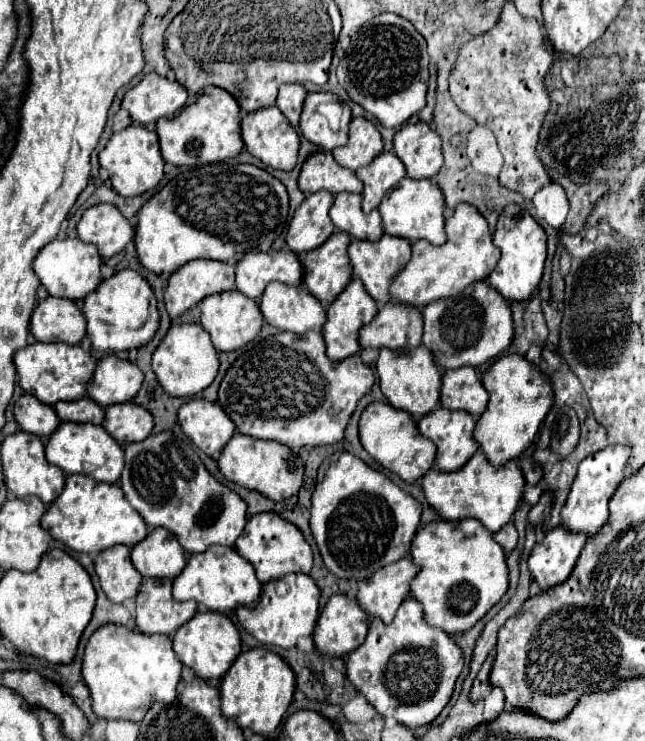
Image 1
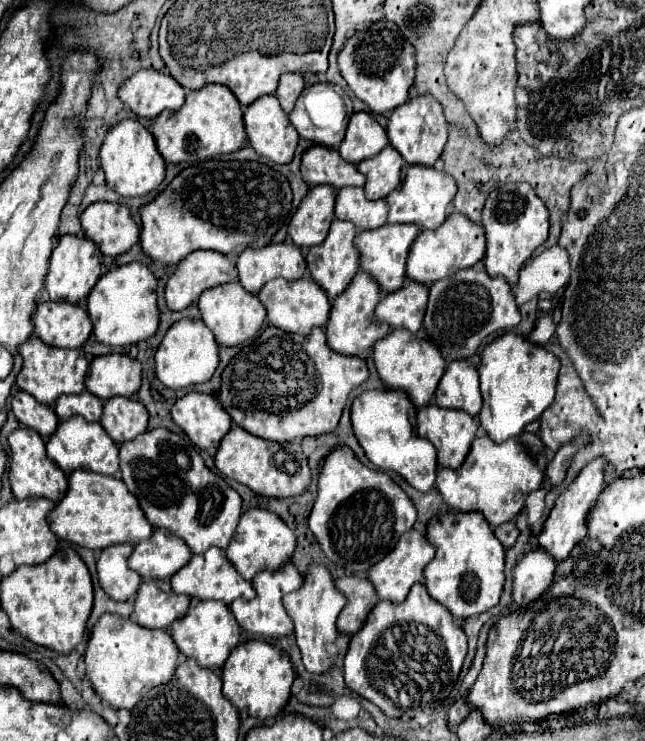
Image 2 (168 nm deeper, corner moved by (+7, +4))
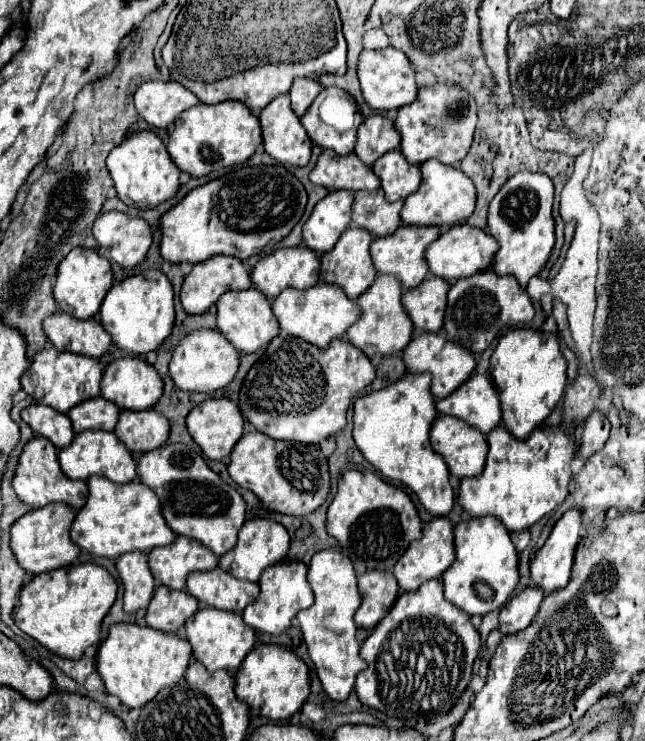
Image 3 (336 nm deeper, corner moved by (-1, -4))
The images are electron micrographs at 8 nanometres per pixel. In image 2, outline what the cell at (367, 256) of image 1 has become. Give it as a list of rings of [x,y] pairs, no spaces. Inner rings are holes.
[[[384,224],[376,230],[366,230],[356,236],[354,246],[360,254],[360,270],[370,274],[378,282],[378,286],[384,294],[396,292],[404,284],[404,280],[406,280],[404,266],[406,266],[408,248],[414,242],[414,238],[418,236],[418,230],[420,228],[416,228],[416,224],[396,224],[396,226]]]

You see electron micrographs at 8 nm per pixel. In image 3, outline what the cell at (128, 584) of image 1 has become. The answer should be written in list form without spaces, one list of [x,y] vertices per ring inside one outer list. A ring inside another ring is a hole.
[[[126,552],[118,558],[116,570],[124,584],[124,610],[136,612],[146,608],[154,592],[154,576],[148,572],[146,552]]]

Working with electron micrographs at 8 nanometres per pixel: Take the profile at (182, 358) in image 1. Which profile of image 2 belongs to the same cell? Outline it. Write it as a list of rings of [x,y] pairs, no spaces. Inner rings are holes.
[[[184,318],[168,328],[168,332],[164,334],[164,338],[156,350],[154,362],[156,362],[158,380],[166,388],[180,390],[180,388],[210,380],[210,376],[214,374],[214,370],[218,366],[218,344],[214,340],[214,334],[206,328],[206,324],[202,320]]]

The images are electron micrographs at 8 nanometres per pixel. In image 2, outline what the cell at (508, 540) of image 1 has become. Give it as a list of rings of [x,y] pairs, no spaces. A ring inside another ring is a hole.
[[[514,522],[500,524],[500,526],[496,526],[496,528],[494,528],[494,536],[500,540],[500,544],[502,544],[504,548],[514,546],[514,542],[516,542],[518,534],[520,534],[520,532],[518,532],[518,528],[516,528],[516,524],[514,524]]]

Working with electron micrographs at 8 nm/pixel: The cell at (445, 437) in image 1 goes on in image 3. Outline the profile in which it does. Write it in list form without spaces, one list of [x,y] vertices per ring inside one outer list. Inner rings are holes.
[[[438,416],[432,432],[430,432],[430,442],[432,448],[444,458],[448,464],[448,470],[456,478],[466,478],[466,476],[478,476],[484,470],[486,464],[486,452],[488,452],[488,442],[482,432],[476,428],[468,426],[464,420],[458,420],[454,416]]]

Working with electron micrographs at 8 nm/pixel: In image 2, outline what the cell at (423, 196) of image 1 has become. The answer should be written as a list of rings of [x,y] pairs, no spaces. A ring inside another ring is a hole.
[[[408,166],[404,170],[404,180],[400,188],[386,196],[388,202],[388,224],[416,224],[426,230],[436,230],[444,218],[446,208],[456,194],[456,182],[446,172],[438,172],[428,166]]]

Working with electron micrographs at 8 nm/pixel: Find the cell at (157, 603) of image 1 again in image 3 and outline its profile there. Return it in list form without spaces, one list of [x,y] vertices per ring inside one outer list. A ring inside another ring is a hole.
[[[158,586],[146,610],[146,624],[160,632],[176,634],[184,628],[184,622],[198,610],[198,602],[184,590],[172,590]]]

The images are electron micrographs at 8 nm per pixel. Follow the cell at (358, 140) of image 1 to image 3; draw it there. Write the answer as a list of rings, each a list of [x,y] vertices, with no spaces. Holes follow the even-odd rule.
[[[374,114],[364,118],[364,122],[358,128],[358,142],[356,142],[356,154],[358,158],[372,166],[382,154],[396,150],[400,146],[400,134],[394,128],[394,122],[386,116]]]

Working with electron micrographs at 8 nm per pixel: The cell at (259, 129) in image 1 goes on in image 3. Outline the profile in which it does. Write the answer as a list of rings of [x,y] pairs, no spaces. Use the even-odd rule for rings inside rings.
[[[290,96],[274,98],[260,112],[262,138],[266,152],[284,166],[306,166],[312,154],[312,140],[308,138],[300,118],[290,108]]]

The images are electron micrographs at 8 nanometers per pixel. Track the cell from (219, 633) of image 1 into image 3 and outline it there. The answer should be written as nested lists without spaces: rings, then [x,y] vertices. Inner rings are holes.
[[[200,608],[192,620],[186,624],[186,638],[194,648],[194,658],[200,660],[208,672],[214,670],[228,670],[236,672],[246,658],[246,654],[252,650],[256,642],[256,632],[240,620],[240,614],[234,612],[224,612],[218,608]]]

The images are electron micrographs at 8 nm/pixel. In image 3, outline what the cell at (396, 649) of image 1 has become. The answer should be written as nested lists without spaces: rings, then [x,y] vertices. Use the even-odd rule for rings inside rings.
[[[428,580],[428,584],[422,584],[416,592],[402,592],[396,604],[390,608],[388,616],[384,616],[384,620],[380,620],[380,624],[364,640],[360,656],[368,662],[368,668],[356,676],[356,694],[364,704],[386,712],[388,716],[394,716],[406,724],[432,720],[438,714],[450,712],[466,690],[480,646],[480,634],[472,626],[470,616],[466,612],[460,612],[460,608],[444,598],[440,580]]]

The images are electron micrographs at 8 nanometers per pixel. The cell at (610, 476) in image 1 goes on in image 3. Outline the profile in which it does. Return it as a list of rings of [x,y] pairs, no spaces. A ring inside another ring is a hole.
[[[568,510],[554,526],[550,538],[546,540],[546,544],[536,550],[534,560],[530,562],[530,578],[532,578],[532,586],[540,588],[544,594],[552,594],[560,588],[564,588],[570,580],[570,570],[574,564],[574,552],[576,546],[580,542],[580,532],[582,532],[582,520],[580,520],[580,512],[578,510]]]

